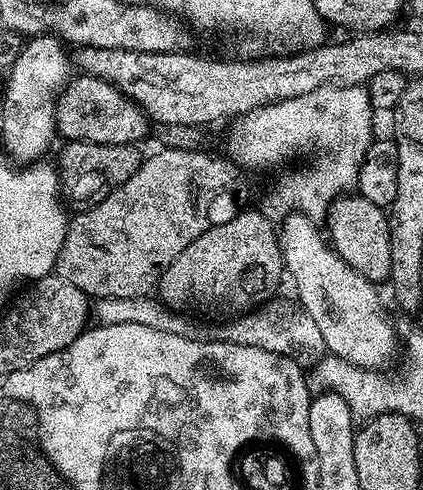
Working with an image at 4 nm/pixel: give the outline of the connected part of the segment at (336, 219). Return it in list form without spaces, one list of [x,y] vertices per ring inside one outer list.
[[[358,193],[340,195],[334,199],[325,216],[326,234],[334,251],[352,266],[357,273],[361,273],[369,282],[382,285],[391,277],[391,225],[386,210],[373,201],[365,201],[365,197]]]

